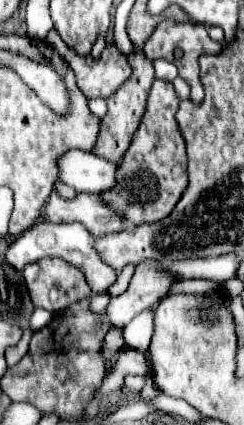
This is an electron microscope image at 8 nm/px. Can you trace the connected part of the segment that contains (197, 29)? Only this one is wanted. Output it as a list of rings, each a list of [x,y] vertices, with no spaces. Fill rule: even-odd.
[[[163,20],[157,28],[155,28],[155,32],[151,34],[151,38],[145,42],[145,56],[147,56],[147,60],[157,60],[157,58],[163,58],[163,60],[169,60],[169,62],[175,62],[177,64],[177,68],[179,68],[179,76],[189,84],[189,88],[191,88],[191,102],[195,104],[195,106],[199,106],[201,102],[203,102],[203,86],[201,86],[201,82],[199,82],[199,64],[197,64],[197,60],[199,60],[199,56],[201,54],[219,54],[223,50],[223,44],[221,42],[215,42],[215,40],[211,40],[209,38],[209,34],[207,34],[207,30],[205,30],[205,24],[193,24],[193,22],[185,22],[185,24],[175,24],[175,22],[171,22],[171,20]],[[175,48],[181,48],[183,50],[183,56],[179,58],[179,60],[175,60],[175,56],[173,56],[173,50]]]

